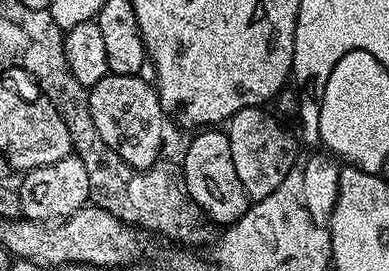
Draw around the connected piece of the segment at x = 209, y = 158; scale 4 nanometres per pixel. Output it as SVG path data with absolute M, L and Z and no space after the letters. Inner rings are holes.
M204 127L197 133L200 134L189 143L188 150L184 153L184 161L182 160L186 187L194 203L198 203L198 207L202 207L204 214L212 220L213 226L233 225L248 210L250 198L234 168L230 139L227 132L220 127Z

